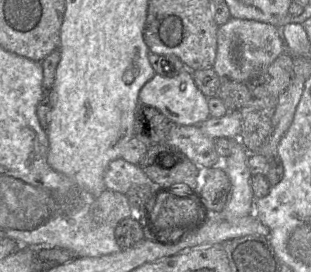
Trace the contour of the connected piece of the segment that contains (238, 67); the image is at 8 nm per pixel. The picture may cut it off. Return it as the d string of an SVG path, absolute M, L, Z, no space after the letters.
M231 17L219 26L217 35L217 53L213 68L222 80L245 83L285 52L279 29L271 23Z

